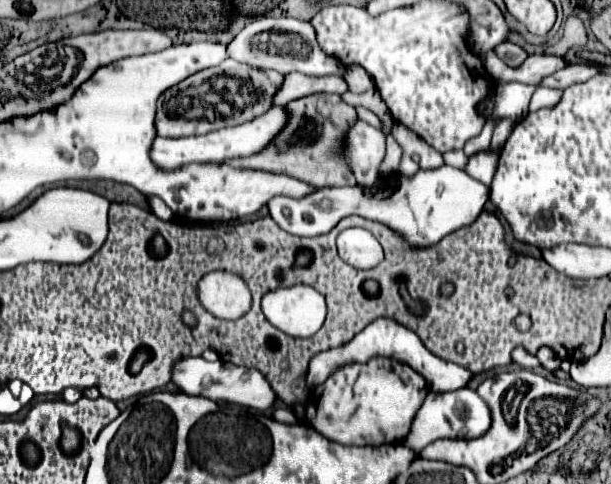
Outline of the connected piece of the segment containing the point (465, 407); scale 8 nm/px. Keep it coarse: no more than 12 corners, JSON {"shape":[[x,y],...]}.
{"shape":[[475,390],[428,391],[400,443],[480,437],[490,411]]}

